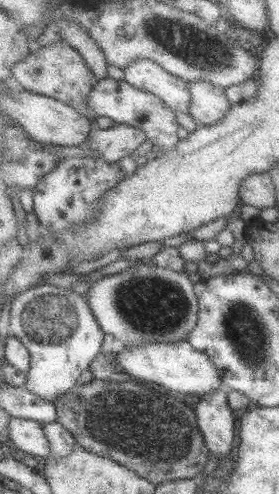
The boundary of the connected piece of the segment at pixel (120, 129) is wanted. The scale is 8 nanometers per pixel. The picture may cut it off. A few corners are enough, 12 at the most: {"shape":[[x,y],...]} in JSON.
{"shape":[[129,123],[95,128],[79,148],[117,163],[132,157],[148,137]]}

